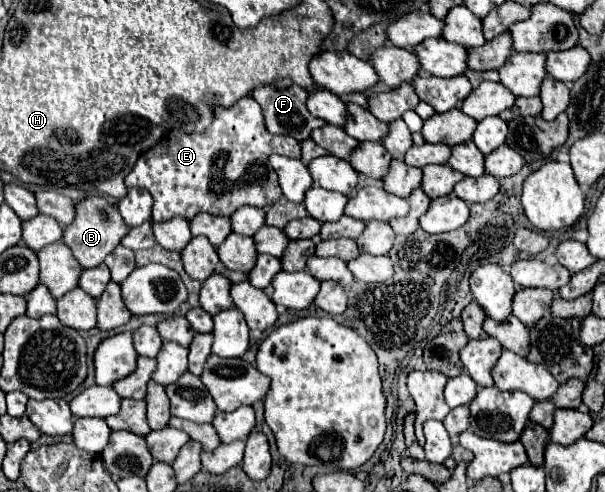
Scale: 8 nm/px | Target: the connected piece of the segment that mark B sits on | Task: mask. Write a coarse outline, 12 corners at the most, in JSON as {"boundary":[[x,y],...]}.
{"boundary":[[103,196],[75,204],[63,242],[83,268],[111,254],[129,226]]}

